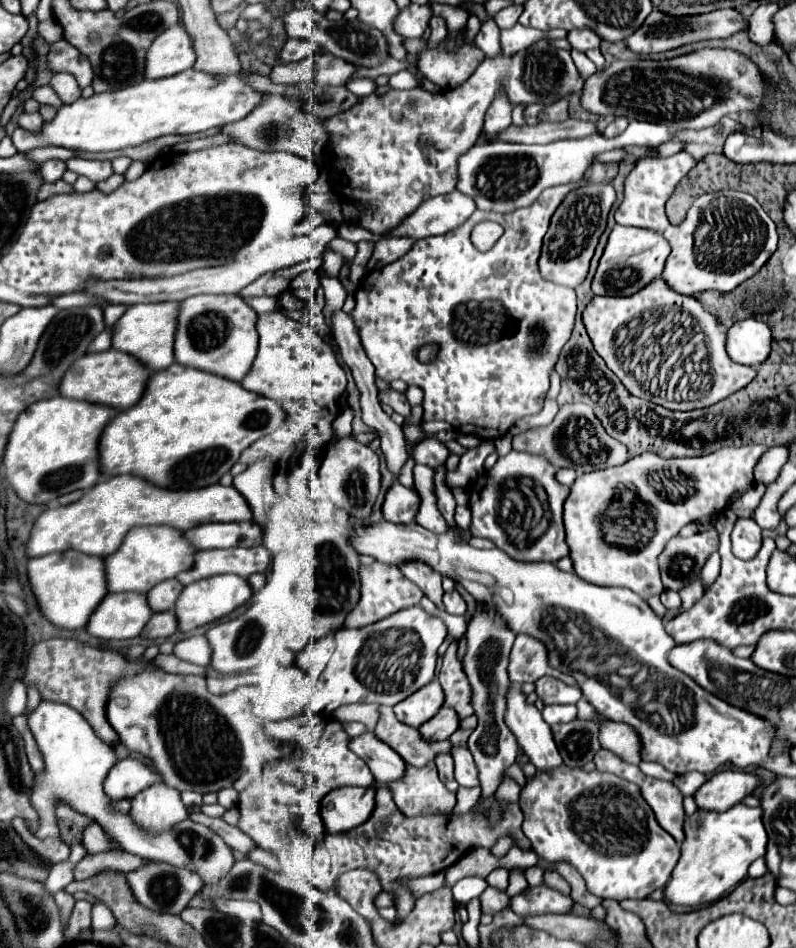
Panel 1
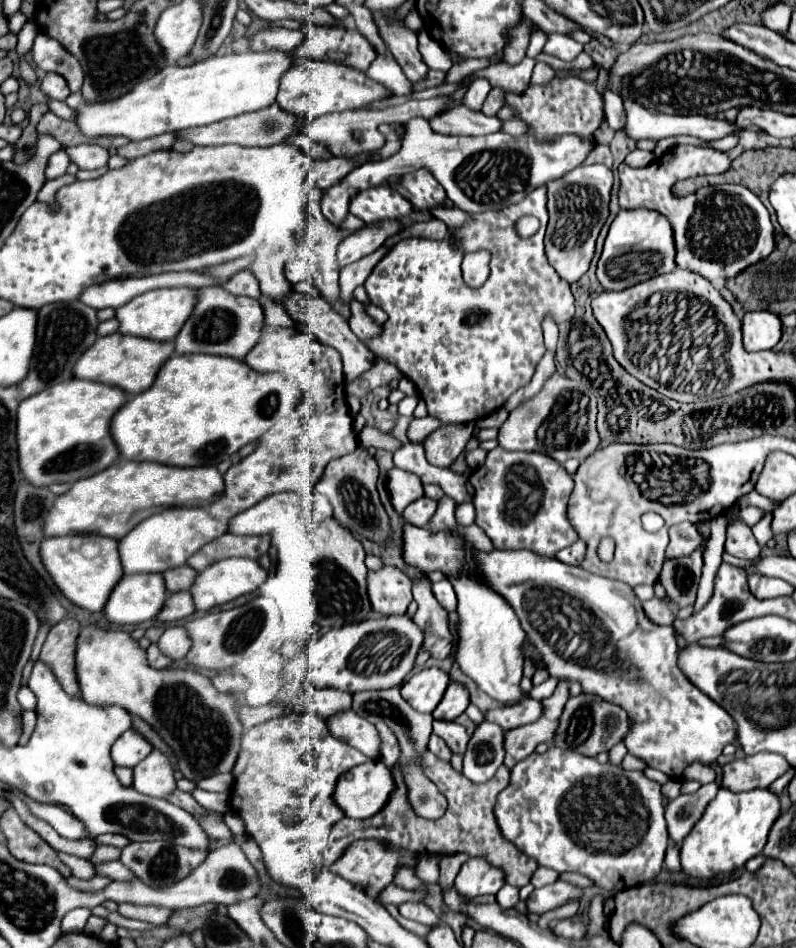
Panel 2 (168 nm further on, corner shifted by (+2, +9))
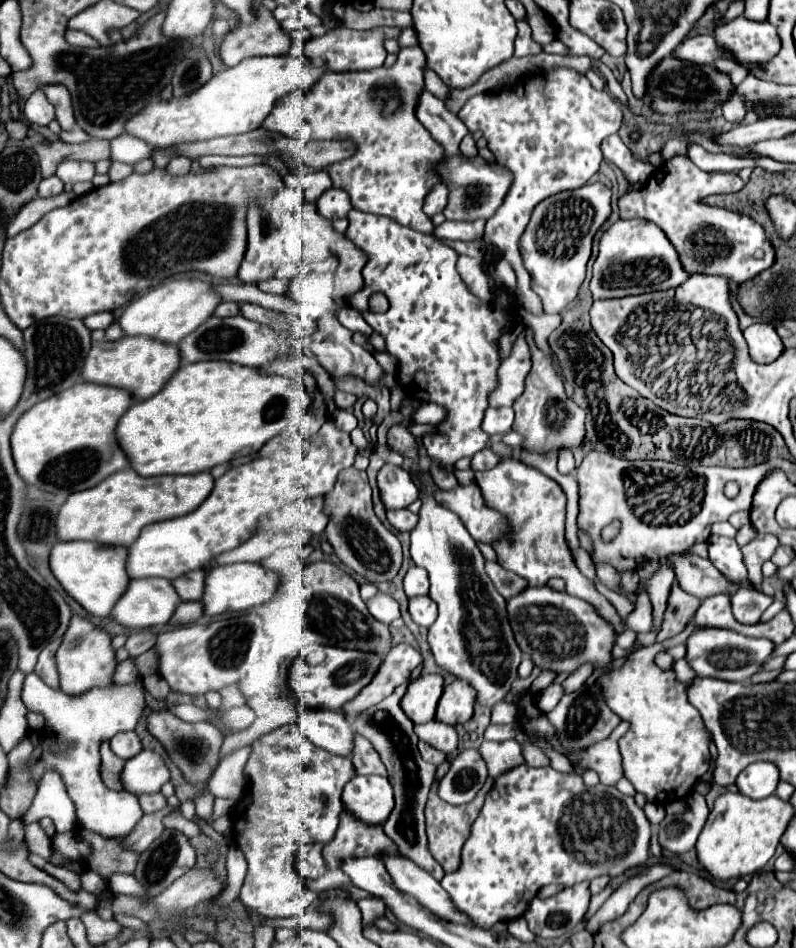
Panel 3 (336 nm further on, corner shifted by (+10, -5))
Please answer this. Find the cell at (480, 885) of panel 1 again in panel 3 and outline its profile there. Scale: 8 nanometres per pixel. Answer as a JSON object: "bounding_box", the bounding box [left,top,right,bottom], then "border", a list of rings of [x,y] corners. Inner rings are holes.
{"bounding_box":[441,764,651,928],"border":[[[527,764],[517,766],[495,778],[493,790],[487,794],[485,806],[471,828],[471,838],[463,846],[461,866],[457,872],[445,874],[441,886],[449,892],[459,910],[469,914],[481,928],[519,918],[525,914],[531,898],[545,884],[561,884],[565,888],[575,886],[597,876],[619,878],[631,868],[647,864],[651,852],[651,822],[643,808],[639,808],[633,796],[623,796],[617,788],[597,786],[587,788],[577,772],[563,774],[545,768],[531,768]]]}

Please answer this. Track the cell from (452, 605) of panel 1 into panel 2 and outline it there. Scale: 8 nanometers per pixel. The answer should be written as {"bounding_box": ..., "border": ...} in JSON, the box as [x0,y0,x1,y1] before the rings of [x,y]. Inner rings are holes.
{"bounding_box":[431,580,457,612],"border":[[[441,580],[441,582],[435,582],[433,588],[431,588],[433,596],[439,600],[439,604],[447,610],[447,612],[453,612],[457,608],[457,598],[455,598],[455,592],[451,588],[451,584],[447,580]]]}

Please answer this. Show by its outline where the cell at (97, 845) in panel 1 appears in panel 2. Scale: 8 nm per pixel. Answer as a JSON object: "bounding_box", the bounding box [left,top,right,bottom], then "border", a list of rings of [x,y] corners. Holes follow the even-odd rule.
{"bounding_box":[97,834,129,848],"border":[[[101,834],[101,836],[97,836],[97,842],[107,844],[107,846],[115,846],[115,848],[125,848],[129,844],[129,838],[121,836],[121,834]]]}

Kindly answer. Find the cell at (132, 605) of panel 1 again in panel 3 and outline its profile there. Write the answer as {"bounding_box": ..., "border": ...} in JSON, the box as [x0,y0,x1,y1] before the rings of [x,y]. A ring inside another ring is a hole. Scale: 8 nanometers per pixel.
{"bounding_box":[111,578,179,630],"border":[[[165,578],[131,580],[113,606],[111,618],[133,630],[163,626],[169,622],[177,604],[179,596],[175,596],[175,588]]]}

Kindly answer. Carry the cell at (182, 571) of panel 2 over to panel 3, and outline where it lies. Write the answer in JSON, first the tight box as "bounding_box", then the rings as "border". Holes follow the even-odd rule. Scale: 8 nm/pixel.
{"bounding_box":[171,570,205,602],"border":[[[195,570],[185,576],[179,576],[171,584],[183,602],[201,600],[203,586],[205,586],[205,570]]]}

